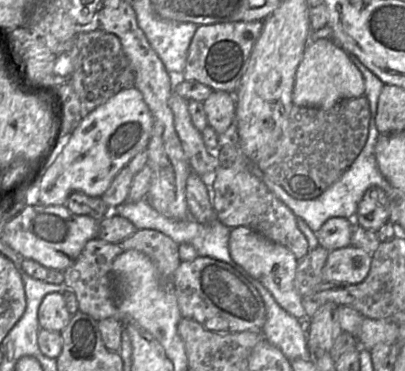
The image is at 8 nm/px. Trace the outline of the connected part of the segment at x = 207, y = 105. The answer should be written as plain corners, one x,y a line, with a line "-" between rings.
213,91
203,101
203,107
207,115
208,125
218,135
224,134
235,119
235,103
233,96
224,91

